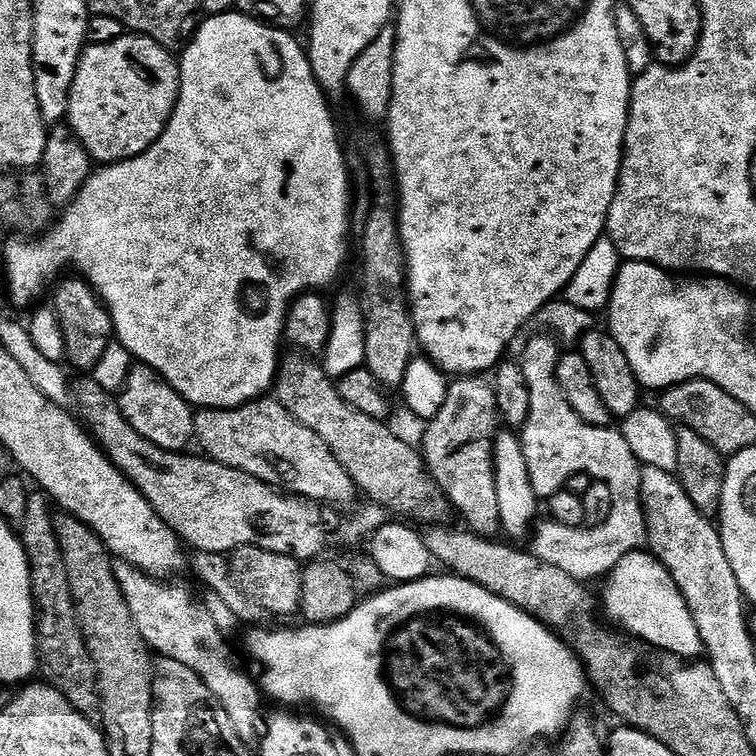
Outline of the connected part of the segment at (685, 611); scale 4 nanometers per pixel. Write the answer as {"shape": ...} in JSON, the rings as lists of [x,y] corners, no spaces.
{"shape":[[[651,551],[626,554],[626,558],[622,558],[622,562],[618,562],[618,566],[614,566],[608,573],[606,583],[604,612],[617,624],[613,625],[621,633],[682,660],[691,661],[703,653],[704,643],[700,641],[698,626],[694,626],[694,618],[678,586]]]}

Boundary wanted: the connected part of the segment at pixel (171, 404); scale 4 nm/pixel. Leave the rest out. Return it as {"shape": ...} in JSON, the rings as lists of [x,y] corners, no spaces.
{"shape":[[[137,363],[118,399],[126,422],[130,422],[130,426],[134,426],[134,430],[138,430],[142,438],[154,442],[154,446],[167,452],[184,452],[187,444],[193,443],[196,435],[193,405],[182,399],[178,390],[171,388],[154,369]]]}

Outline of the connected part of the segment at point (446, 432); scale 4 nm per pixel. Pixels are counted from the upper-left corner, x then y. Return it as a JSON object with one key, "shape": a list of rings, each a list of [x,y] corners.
{"shape":[[[466,376],[449,383],[442,410],[427,421],[422,455],[432,480],[444,493],[455,515],[457,512],[478,536],[492,538],[496,536],[495,532],[501,531],[494,467],[498,417],[493,385],[484,380],[487,379]]]}

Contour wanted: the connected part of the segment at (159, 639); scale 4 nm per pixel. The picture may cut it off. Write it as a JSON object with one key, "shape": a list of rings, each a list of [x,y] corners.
{"shape":[[[120,562],[115,565],[115,569],[118,586],[122,590],[122,598],[126,598],[126,606],[130,606],[130,614],[134,614],[134,626],[138,626],[138,634],[142,634],[149,649],[160,656],[174,658],[178,662],[190,666],[190,670],[194,670],[194,674],[198,674],[198,678],[202,678],[202,682],[210,690],[210,694],[216,696],[216,701],[222,706],[222,710],[226,710],[226,714],[230,714],[230,722],[234,722],[234,730],[238,730],[240,741],[249,746],[255,745],[258,740],[256,723],[260,720],[261,689],[253,681],[252,685],[250,681],[243,680],[236,673],[236,668],[232,665],[231,658],[228,657],[228,644],[224,641],[227,640],[225,633],[218,630],[218,622],[214,622],[214,618],[210,618],[203,603],[197,597],[195,600],[186,589],[172,584],[176,582],[161,582],[159,579],[153,579],[130,564]]]}

